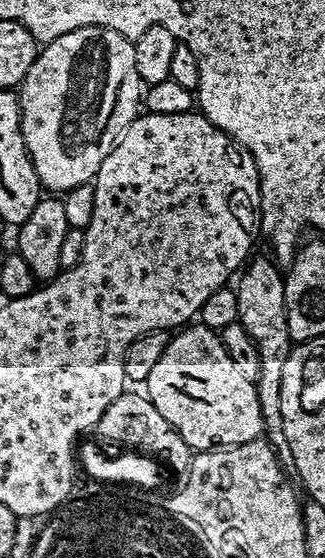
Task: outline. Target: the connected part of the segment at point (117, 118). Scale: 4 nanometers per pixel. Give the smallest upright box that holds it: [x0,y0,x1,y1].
[18,25,142,195]

